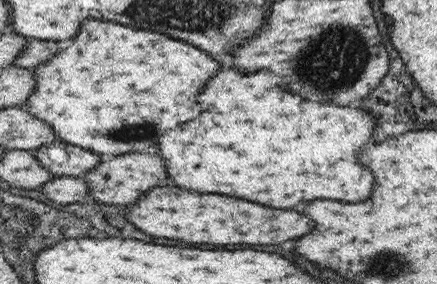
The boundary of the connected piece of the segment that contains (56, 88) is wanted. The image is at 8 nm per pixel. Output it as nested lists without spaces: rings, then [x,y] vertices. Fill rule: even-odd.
[[[88,19],[80,25],[80,33],[68,43],[68,47],[60,49],[56,57],[33,70],[36,85],[21,107],[45,121],[52,128],[55,137],[62,142],[105,157],[122,155],[158,145],[150,135],[148,123],[156,123],[156,131],[176,131],[176,127],[192,119],[200,89],[208,79],[216,75],[218,69],[218,61],[188,43],[170,39],[160,33],[148,33],[132,27],[122,27],[118,23]],[[134,129],[142,129],[144,133],[132,137]]]

